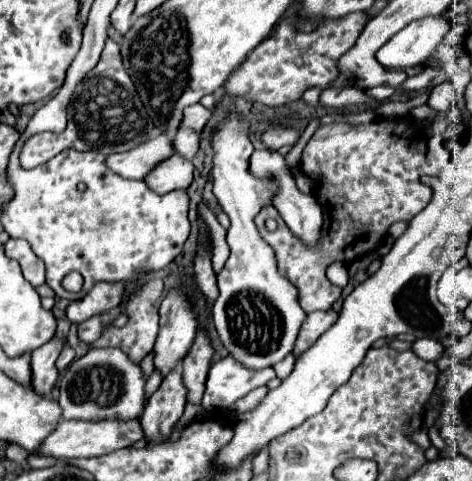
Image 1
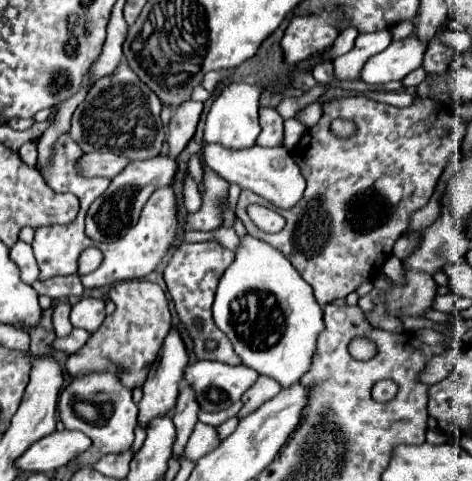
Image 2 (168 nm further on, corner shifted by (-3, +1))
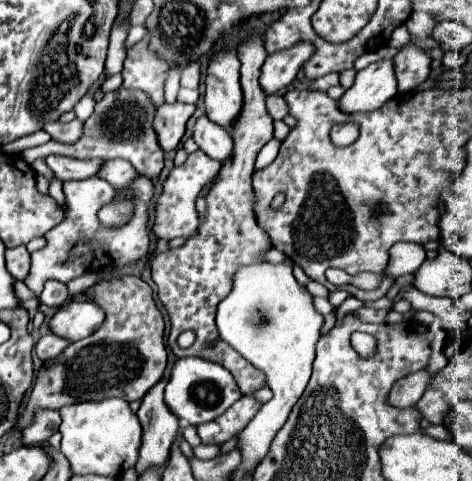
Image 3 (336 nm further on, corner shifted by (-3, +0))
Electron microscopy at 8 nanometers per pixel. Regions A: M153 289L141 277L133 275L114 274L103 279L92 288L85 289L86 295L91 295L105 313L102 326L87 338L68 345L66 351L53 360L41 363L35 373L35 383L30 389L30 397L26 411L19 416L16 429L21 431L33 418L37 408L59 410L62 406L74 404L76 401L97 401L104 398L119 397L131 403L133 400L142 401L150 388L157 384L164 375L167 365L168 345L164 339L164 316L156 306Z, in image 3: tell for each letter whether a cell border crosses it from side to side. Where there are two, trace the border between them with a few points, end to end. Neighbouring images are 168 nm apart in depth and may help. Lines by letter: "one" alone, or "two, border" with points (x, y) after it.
A: one

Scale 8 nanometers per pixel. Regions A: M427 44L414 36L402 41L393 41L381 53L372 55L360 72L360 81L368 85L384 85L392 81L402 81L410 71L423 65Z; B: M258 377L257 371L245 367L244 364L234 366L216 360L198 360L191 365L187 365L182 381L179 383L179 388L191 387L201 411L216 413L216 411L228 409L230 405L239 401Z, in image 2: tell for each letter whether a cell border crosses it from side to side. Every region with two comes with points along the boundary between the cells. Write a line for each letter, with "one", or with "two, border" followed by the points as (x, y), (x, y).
A: one
B: one

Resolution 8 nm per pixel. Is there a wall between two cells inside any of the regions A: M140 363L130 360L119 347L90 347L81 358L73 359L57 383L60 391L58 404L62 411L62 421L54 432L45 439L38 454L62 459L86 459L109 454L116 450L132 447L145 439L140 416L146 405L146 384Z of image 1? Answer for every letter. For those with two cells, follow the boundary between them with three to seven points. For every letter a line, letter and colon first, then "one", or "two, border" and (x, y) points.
A: two, border (62, 419), (96, 420), (102, 418), (129, 419), (133, 417), (139, 419)

